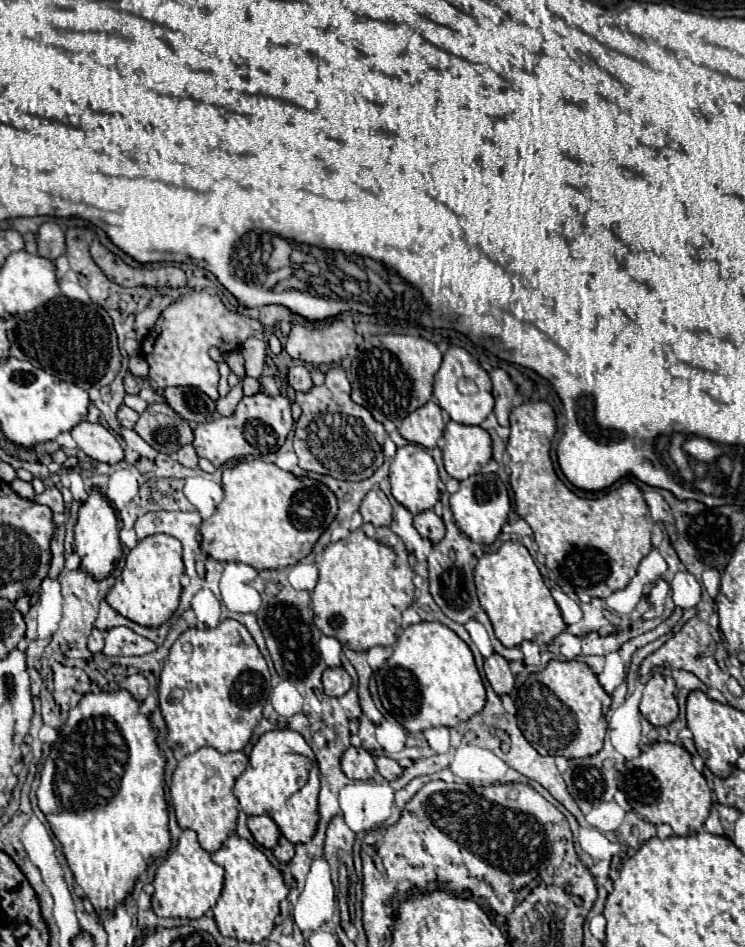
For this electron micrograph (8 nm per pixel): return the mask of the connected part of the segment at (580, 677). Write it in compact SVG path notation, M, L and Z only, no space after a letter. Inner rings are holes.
M551 660L545 670L533 672L517 690L515 706L523 736L543 756L585 758L603 748L607 728L605 714L611 706L611 696L585 662Z

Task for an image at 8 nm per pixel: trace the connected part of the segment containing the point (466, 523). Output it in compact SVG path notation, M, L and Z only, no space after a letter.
M473 474L467 480L461 480L461 486L455 494L449 498L451 510L455 516L457 526L479 544L493 544L497 534L501 532L501 526L507 522L507 516L511 512L511 502L507 488L503 480L497 474Z

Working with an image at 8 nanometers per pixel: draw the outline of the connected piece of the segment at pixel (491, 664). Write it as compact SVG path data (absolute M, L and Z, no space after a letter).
M491 654L489 658L485 658L485 676L489 680L489 684L493 686L493 690L501 696L501 694L511 694L513 684L515 684L515 676L509 670L509 662L499 656L499 654Z

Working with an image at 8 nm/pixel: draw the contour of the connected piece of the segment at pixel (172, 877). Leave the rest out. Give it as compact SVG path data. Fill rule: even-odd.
M183 830L177 848L167 856L155 872L153 880L153 910L163 918L201 918L205 916L221 896L223 888L223 868L217 866L209 852L197 842L193 830Z

